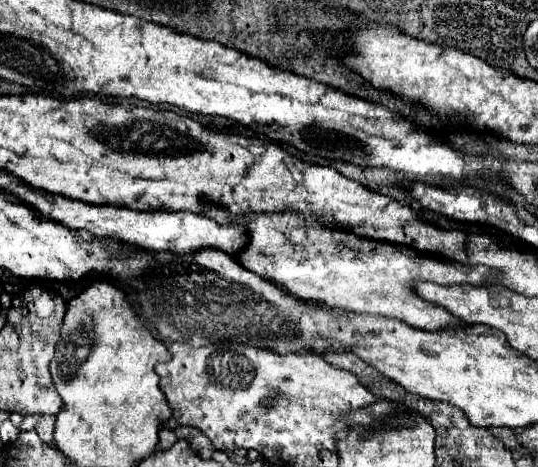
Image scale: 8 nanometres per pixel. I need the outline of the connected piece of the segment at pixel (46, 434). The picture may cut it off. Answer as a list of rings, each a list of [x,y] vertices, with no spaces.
[[[41,416],[39,422],[35,424],[37,434],[41,436],[43,442],[53,442],[53,428],[55,428],[55,416]]]

